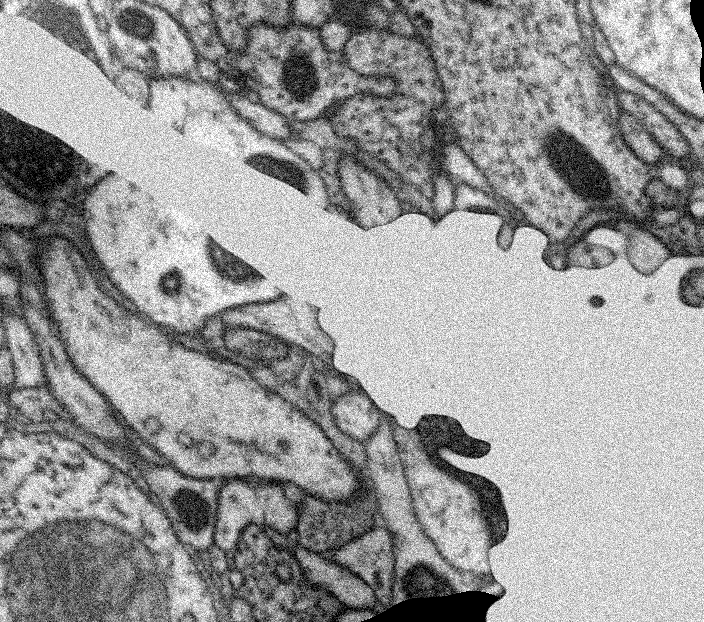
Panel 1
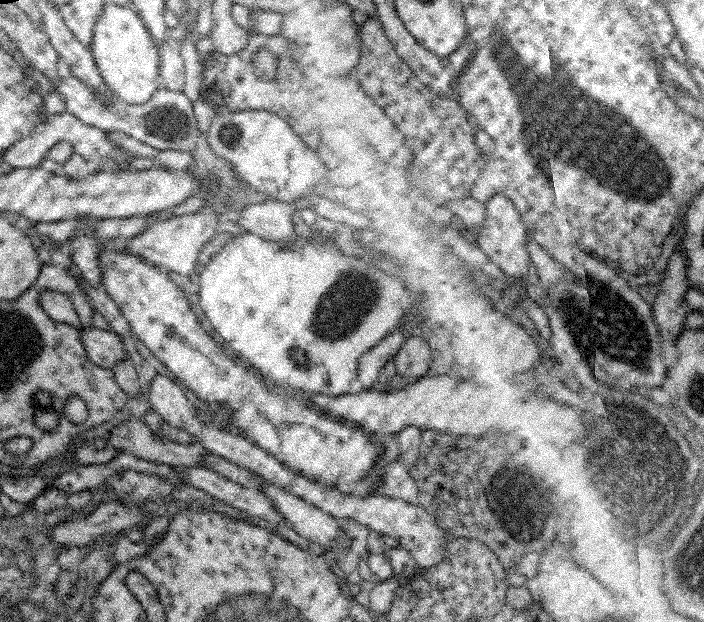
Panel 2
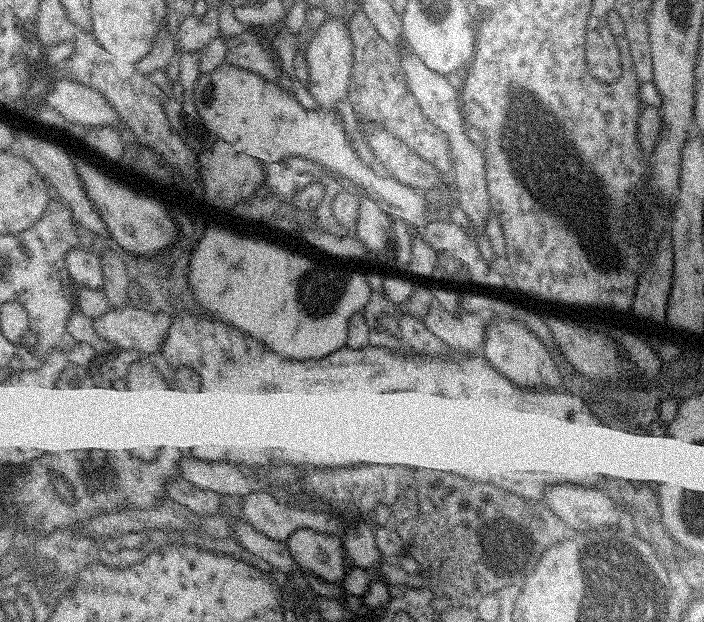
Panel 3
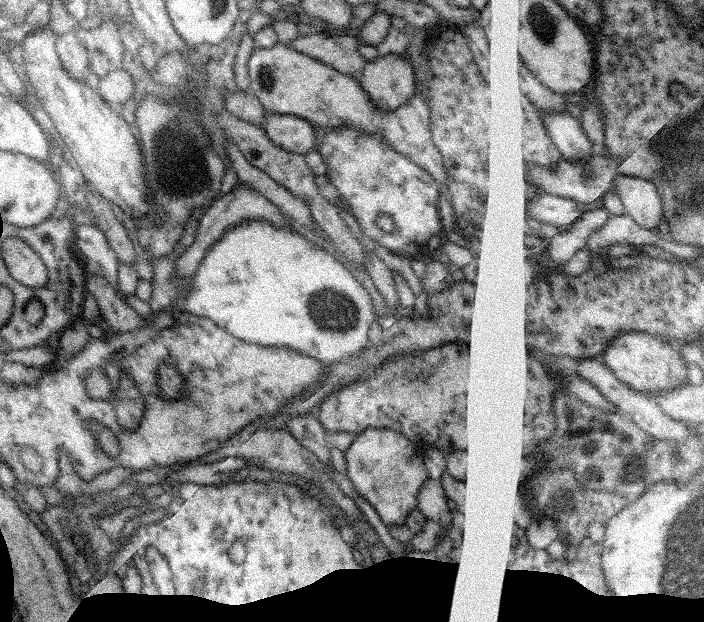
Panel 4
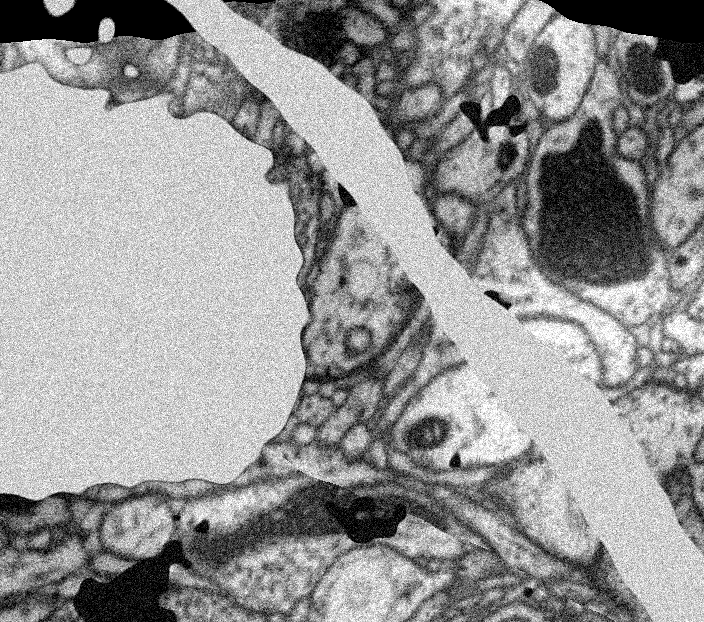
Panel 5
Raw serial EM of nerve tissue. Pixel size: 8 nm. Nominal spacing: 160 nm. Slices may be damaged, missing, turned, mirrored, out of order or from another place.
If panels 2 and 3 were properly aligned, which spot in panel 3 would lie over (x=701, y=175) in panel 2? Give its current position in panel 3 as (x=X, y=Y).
(x=671, y=263)

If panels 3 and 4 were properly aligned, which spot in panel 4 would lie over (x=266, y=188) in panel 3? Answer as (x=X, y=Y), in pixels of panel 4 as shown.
(x=291, y=151)

